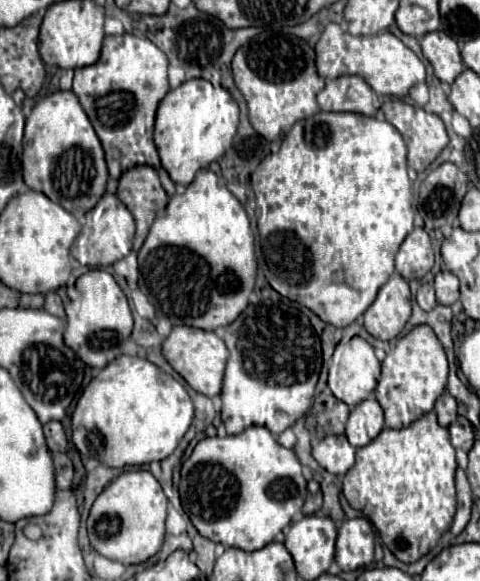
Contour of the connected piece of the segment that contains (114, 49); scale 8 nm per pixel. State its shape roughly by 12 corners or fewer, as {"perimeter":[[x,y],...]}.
{"perimeter":[[147,37],[103,39],[73,93],[109,175],[161,167],[153,132],[167,55]]}

